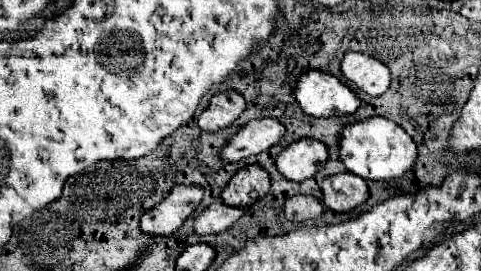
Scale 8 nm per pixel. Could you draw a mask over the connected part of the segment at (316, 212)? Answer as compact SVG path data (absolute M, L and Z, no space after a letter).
M294 196L284 204L284 216L290 222L306 222L324 214L324 206L314 196Z

